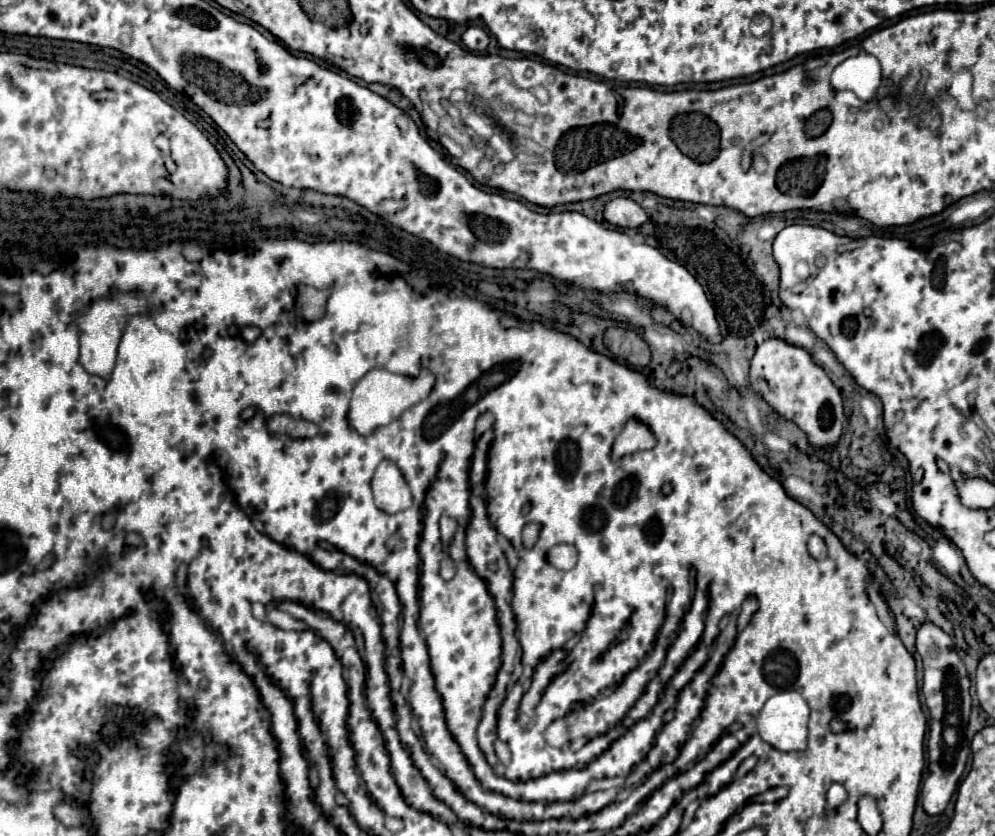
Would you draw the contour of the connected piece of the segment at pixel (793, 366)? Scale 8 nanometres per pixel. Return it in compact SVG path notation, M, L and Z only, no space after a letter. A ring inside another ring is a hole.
M777 337L765 339L751 359L751 387L759 395L763 395L763 399L779 415L793 423L799 423L801 429L807 433L809 443L823 447L835 445L839 441L845 419L841 393L831 383L823 367L819 367L805 349Z

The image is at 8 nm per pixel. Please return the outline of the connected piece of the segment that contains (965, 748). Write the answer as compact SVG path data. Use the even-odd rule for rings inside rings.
M925 621L917 631L917 651L923 657L925 667L925 683L923 693L927 707L931 711L931 725L929 725L929 767L927 779L921 787L923 809L929 815L943 813L947 803L951 801L955 787L965 771L965 763L969 757L969 741L967 741L967 721L971 711L971 695L969 695L969 677L965 671L965 663L961 661L953 639L935 623Z

